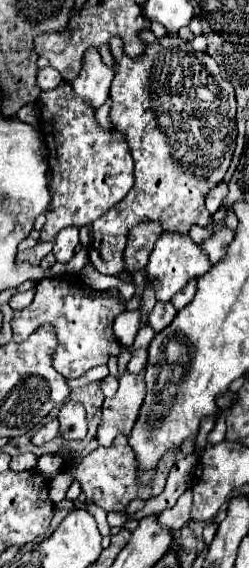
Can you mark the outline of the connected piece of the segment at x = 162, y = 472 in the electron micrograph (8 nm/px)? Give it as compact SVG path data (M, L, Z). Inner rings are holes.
M120 434L118 438L114 438L114 442L104 448L104 446L98 446L96 450L92 450L88 456L84 456L80 460L80 464L66 471L62 471L56 477L50 480L50 500L54 504L60 503L65 499L65 493L67 488L73 481L80 482L82 486L82 492L86 494L88 500L92 500L96 506L104 508L106 512L112 512L112 510L124 510L128 506L130 500L140 498L144 501L151 497L160 495L165 487L168 474L176 462L176 449L170 450L156 467L156 474L154 480L150 486L142 486L138 484L136 476L138 476L138 464L136 464L136 458L134 458L134 452L132 448L128 446L128 438L124 434Z

